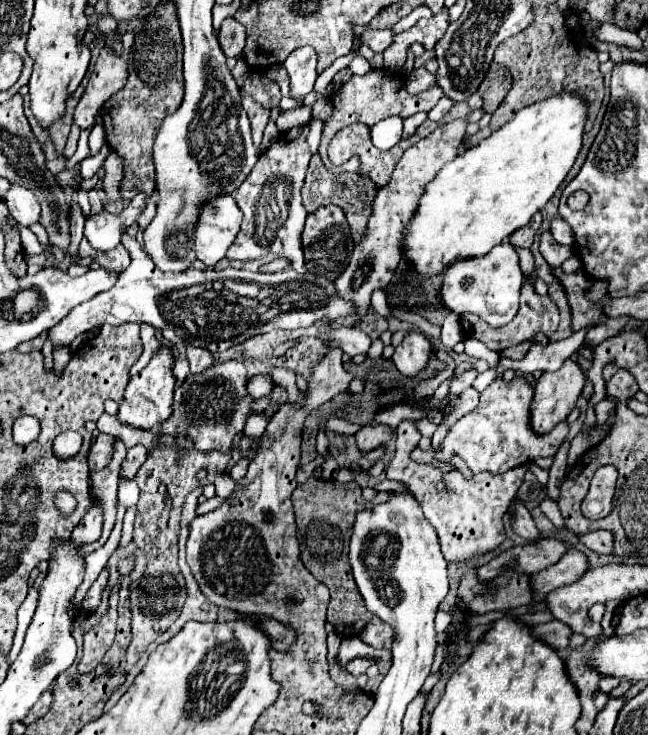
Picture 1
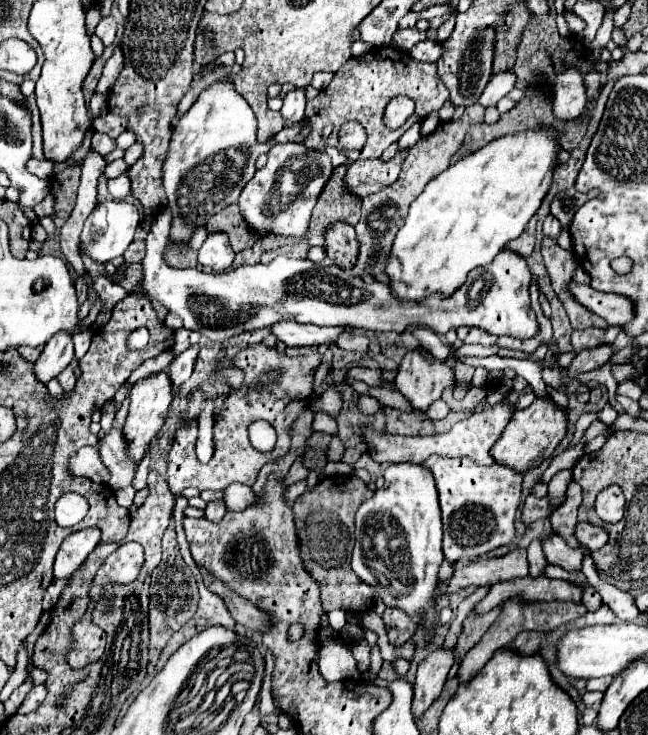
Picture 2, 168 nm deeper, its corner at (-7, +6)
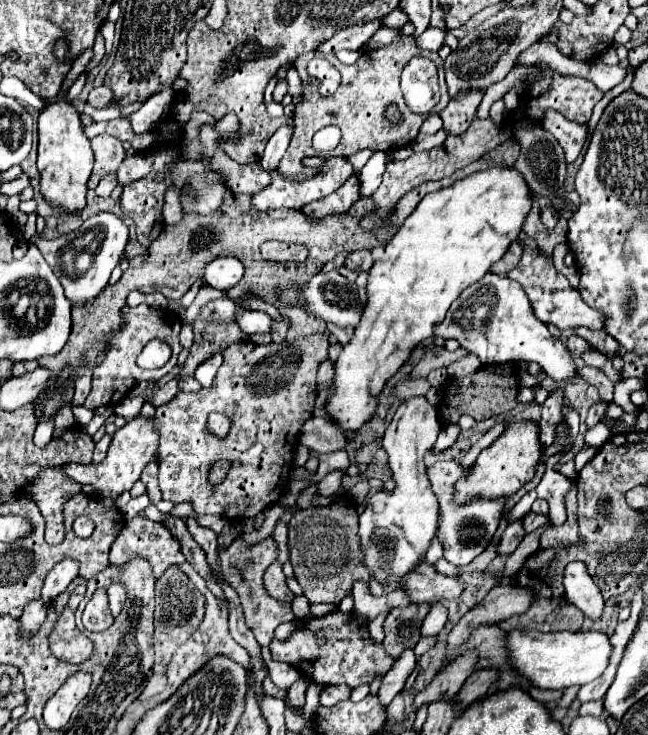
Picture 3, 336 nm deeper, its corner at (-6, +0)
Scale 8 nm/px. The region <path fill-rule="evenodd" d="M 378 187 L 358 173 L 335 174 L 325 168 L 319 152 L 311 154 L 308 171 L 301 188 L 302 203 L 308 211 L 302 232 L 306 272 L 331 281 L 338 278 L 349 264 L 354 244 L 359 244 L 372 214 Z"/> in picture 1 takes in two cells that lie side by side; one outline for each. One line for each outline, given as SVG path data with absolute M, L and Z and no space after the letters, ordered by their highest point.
M319 152L311 154L308 171L301 188L302 203L308 213L318 210L322 206L335 205L343 209L348 226L351 228L352 241L359 244L367 229L372 214L372 203L375 202L378 187L368 177L358 173L335 174L325 168Z
M331 204L308 213L301 239L306 272L311 274L311 277L322 276L334 281L349 264L354 249L354 241L352 241L351 228L348 226L341 207Z

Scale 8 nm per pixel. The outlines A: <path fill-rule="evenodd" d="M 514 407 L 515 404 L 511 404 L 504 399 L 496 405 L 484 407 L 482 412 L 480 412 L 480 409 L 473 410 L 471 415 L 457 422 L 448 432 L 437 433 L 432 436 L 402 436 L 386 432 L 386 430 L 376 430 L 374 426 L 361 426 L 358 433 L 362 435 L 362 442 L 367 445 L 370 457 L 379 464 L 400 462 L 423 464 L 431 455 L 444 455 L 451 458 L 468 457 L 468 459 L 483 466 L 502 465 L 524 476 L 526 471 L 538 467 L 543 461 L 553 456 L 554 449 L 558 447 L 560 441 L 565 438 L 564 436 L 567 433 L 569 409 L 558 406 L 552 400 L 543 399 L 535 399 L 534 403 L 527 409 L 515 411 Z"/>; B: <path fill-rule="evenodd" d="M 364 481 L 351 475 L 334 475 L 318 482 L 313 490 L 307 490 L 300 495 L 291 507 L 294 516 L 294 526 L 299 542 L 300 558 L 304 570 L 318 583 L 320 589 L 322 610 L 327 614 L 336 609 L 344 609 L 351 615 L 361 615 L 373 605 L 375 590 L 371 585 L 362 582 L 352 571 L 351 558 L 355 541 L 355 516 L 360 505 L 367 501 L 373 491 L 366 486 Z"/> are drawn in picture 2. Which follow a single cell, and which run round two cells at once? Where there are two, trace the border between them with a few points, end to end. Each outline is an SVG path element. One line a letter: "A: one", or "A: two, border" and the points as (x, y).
A: two, border (515, 411), (509, 418), (500, 436), (492, 445), (491, 453), (495, 463)
B: one

